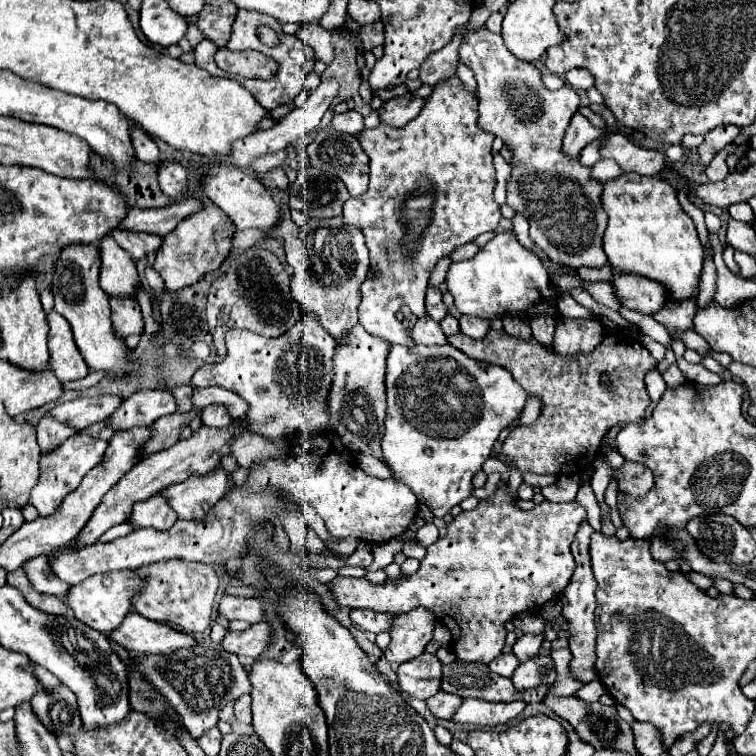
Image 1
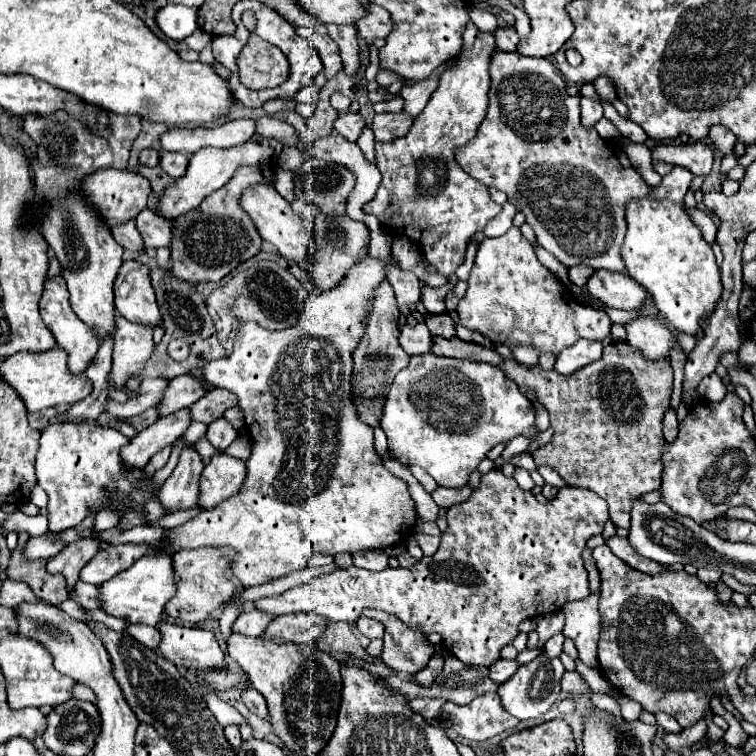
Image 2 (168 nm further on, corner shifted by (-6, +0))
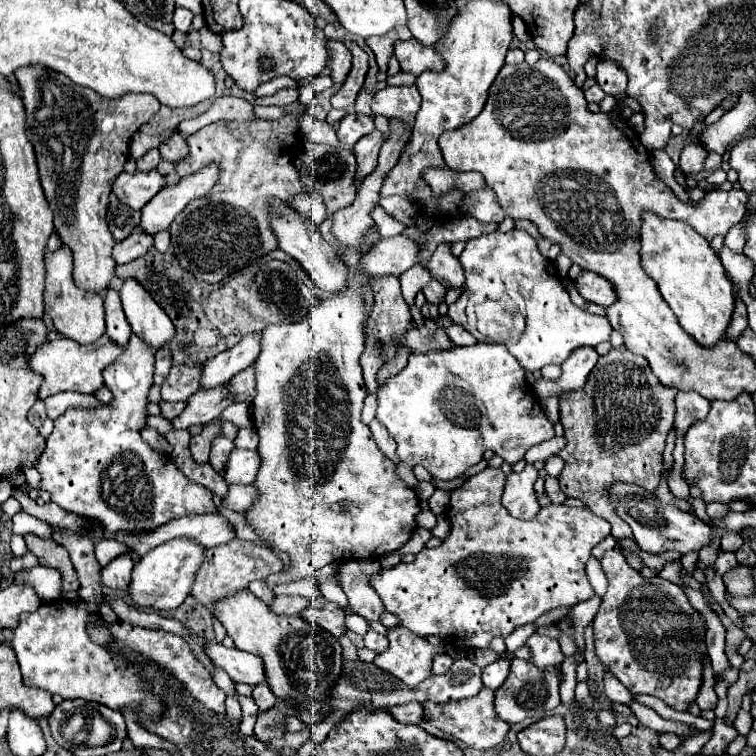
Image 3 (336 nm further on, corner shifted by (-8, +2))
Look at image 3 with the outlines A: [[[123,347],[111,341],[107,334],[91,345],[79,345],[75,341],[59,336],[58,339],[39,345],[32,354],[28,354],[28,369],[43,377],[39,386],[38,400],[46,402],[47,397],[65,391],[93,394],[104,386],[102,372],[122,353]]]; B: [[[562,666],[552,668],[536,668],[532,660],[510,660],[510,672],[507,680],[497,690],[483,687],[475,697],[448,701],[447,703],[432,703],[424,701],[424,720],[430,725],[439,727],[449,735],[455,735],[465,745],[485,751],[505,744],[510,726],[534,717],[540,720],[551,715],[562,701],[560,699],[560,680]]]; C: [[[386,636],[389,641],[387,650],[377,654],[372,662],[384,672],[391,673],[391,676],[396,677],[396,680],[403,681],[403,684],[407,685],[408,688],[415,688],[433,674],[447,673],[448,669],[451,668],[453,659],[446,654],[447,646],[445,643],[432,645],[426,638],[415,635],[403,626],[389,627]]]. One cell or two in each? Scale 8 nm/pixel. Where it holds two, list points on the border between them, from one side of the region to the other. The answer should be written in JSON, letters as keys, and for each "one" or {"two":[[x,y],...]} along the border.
{"A":"one","B":{"two":[[495,690],[494,711],[510,725]]},"C":{"two":[[445,654],[440,653],[432,660],[431,670],[434,673]]}}

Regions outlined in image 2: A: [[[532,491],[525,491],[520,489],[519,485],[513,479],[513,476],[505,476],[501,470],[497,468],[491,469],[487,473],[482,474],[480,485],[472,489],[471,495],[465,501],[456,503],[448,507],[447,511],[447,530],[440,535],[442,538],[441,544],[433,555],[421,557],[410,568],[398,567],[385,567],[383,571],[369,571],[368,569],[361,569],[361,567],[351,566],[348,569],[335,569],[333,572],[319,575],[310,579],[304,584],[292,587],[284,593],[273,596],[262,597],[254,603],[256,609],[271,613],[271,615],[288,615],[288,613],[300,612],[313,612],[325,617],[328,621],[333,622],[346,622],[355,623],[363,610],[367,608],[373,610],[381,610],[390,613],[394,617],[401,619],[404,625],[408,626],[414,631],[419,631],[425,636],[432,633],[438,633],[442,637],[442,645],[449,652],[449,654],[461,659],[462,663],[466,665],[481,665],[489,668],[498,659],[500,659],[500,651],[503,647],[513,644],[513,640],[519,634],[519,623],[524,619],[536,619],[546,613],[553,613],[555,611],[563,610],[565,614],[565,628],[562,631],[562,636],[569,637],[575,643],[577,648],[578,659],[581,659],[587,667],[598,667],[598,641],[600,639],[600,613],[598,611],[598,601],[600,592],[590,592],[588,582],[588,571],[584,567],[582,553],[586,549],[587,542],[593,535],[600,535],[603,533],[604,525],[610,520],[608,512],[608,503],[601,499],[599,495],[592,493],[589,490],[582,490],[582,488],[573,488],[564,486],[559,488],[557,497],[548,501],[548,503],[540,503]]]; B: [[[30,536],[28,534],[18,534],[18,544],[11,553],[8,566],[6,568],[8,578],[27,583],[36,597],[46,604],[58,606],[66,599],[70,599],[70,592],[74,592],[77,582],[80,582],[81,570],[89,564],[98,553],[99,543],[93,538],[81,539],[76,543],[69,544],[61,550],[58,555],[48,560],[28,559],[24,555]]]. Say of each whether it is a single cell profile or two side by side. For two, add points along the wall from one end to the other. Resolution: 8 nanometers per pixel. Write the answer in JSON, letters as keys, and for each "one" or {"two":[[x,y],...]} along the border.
{"A":{"two":[[590,593],[579,600],[567,603],[563,609]]},"B":{"two":[[48,560],[45,568],[49,572],[59,572],[64,577],[65,585],[69,592]]}}

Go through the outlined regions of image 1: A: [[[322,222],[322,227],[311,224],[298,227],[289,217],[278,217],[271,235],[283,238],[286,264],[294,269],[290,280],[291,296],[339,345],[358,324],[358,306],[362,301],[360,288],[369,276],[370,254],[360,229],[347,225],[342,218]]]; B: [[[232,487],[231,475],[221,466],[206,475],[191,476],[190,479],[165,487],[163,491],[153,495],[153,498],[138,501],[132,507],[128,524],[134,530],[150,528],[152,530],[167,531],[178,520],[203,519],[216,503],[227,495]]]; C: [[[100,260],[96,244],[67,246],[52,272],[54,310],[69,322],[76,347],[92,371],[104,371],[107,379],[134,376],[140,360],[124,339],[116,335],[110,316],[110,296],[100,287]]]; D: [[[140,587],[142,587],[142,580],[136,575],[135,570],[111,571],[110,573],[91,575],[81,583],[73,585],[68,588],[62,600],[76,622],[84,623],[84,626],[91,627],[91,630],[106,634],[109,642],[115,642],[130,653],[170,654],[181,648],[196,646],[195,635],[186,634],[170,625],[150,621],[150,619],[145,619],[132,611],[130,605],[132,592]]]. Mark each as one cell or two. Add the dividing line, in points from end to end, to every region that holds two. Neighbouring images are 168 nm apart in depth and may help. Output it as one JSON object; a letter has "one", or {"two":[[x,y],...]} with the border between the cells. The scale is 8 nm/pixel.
{"A":"one","B":{"two":[[160,493],[159,495],[178,519]]},"C":"one","D":{"two":[[131,611],[115,628],[106,634]]}}

